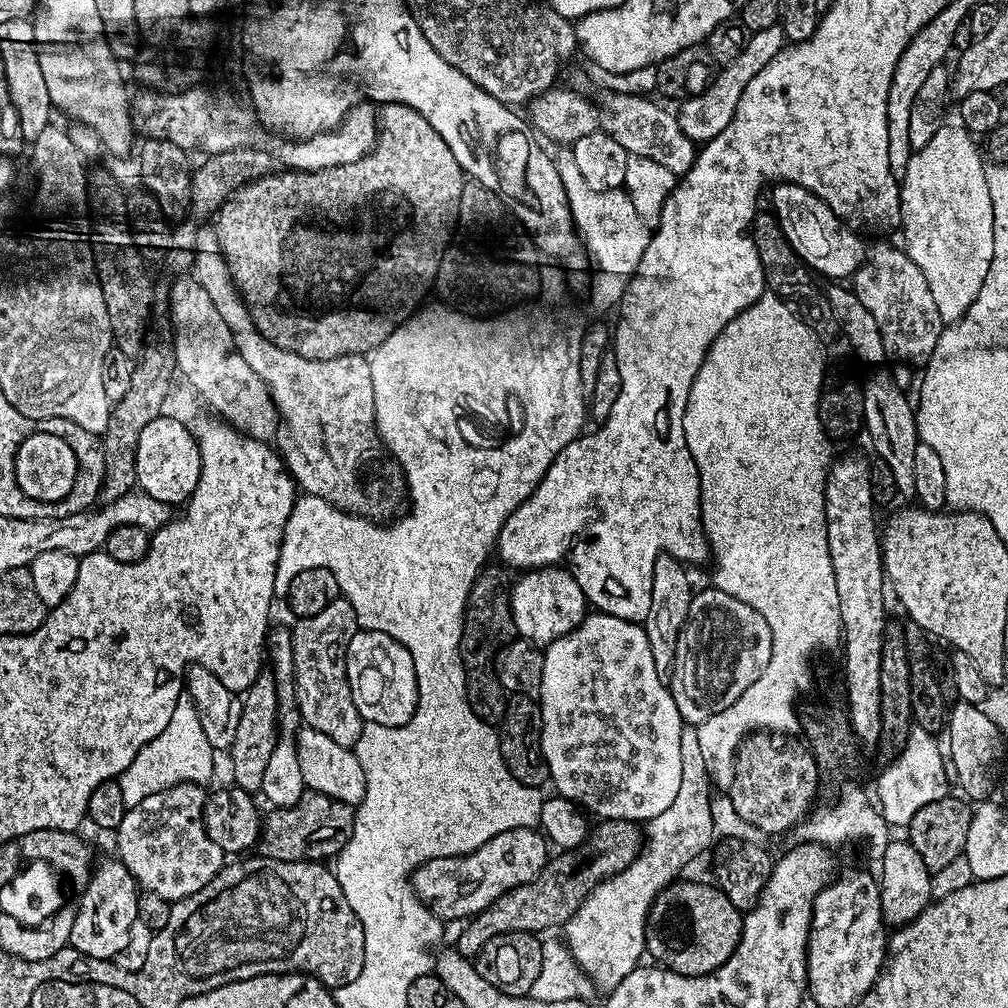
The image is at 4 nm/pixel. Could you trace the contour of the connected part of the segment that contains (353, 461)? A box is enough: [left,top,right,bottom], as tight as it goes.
[191,227,406,522]

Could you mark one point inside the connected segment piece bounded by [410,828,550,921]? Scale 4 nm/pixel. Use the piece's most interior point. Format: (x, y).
(454, 886)

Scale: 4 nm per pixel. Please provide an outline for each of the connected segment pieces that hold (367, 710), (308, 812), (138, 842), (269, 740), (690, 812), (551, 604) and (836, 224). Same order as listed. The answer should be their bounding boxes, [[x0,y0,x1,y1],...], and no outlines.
[[346,630,418,728],[258,790,356,862],[115,783,226,902],[228,670,279,794],[562,725,714,990],[510,567,584,646],[770,183,866,282]]

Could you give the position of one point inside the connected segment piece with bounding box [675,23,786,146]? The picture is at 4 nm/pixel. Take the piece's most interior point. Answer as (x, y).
(702, 117)

